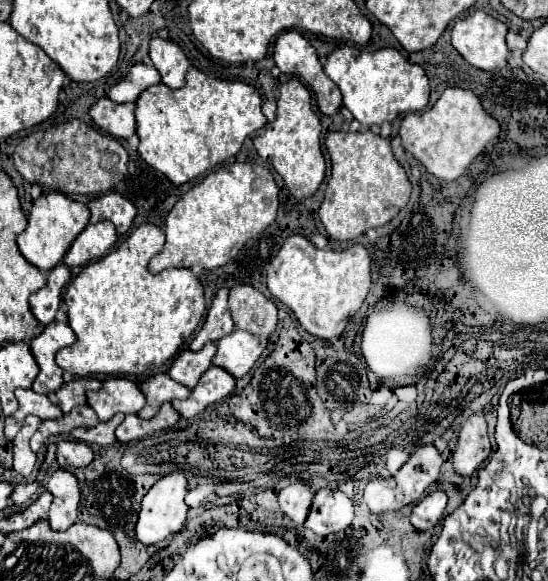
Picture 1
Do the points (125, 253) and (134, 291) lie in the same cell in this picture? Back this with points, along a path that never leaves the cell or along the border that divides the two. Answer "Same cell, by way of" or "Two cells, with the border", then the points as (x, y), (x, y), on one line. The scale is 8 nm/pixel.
Same cell, by way of (124, 268), (132, 282)

